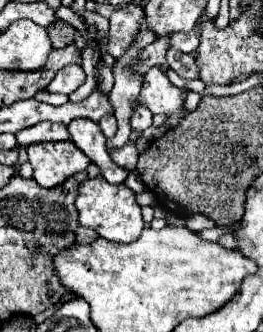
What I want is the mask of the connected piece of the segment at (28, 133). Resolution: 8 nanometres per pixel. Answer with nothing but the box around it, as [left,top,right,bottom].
[16,122,70,146]

